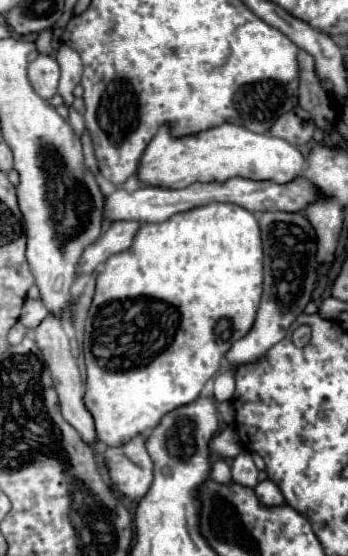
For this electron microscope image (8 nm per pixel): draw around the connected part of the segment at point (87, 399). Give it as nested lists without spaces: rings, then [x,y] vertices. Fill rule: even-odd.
[[[211,202],[207,206],[197,206],[187,212],[173,214],[169,220],[165,220],[161,224],[141,224],[141,228],[137,230],[137,234],[133,238],[131,248],[109,256],[103,270],[97,274],[93,304],[91,304],[87,320],[85,320],[83,354],[85,354],[85,366],[87,366],[87,390],[85,390],[83,402],[95,420],[97,440],[107,446],[121,446],[123,442],[129,442],[137,434],[145,434],[145,432],[153,430],[159,424],[159,418],[163,418],[163,414],[175,410],[175,406],[183,406],[183,404],[199,398],[199,392],[203,390],[205,382],[217,374],[219,364],[221,364],[225,352],[231,348],[231,344],[235,340],[243,338],[251,330],[259,302],[261,302],[261,288],[263,288],[261,230],[259,230],[259,222],[257,222],[255,214],[251,214],[249,210],[243,210],[241,206],[235,206],[235,204]]]

